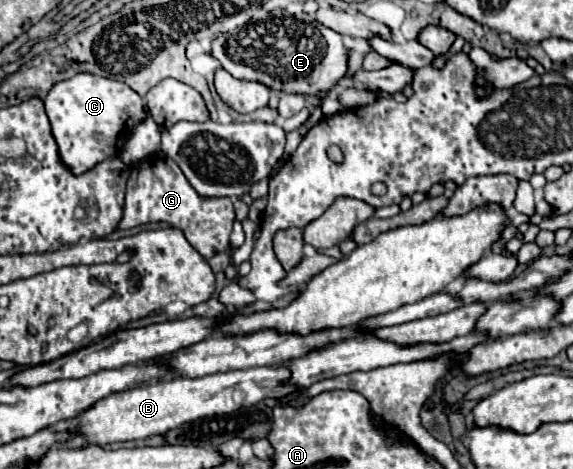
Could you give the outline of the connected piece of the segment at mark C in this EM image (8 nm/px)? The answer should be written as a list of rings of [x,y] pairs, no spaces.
[[[78,73],[72,79],[58,81],[48,91],[46,99],[46,113],[52,123],[54,139],[60,147],[62,161],[74,171],[82,173],[94,167],[108,157],[108,147],[112,147],[112,155],[116,155],[122,133],[130,135],[130,131],[144,119],[144,101],[142,97],[132,91],[126,83],[112,81],[106,77]]]

